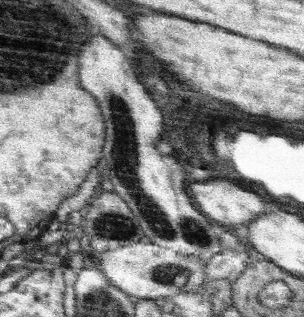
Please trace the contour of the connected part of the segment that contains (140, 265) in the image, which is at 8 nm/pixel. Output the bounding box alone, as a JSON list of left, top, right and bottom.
[93,240,207,301]

